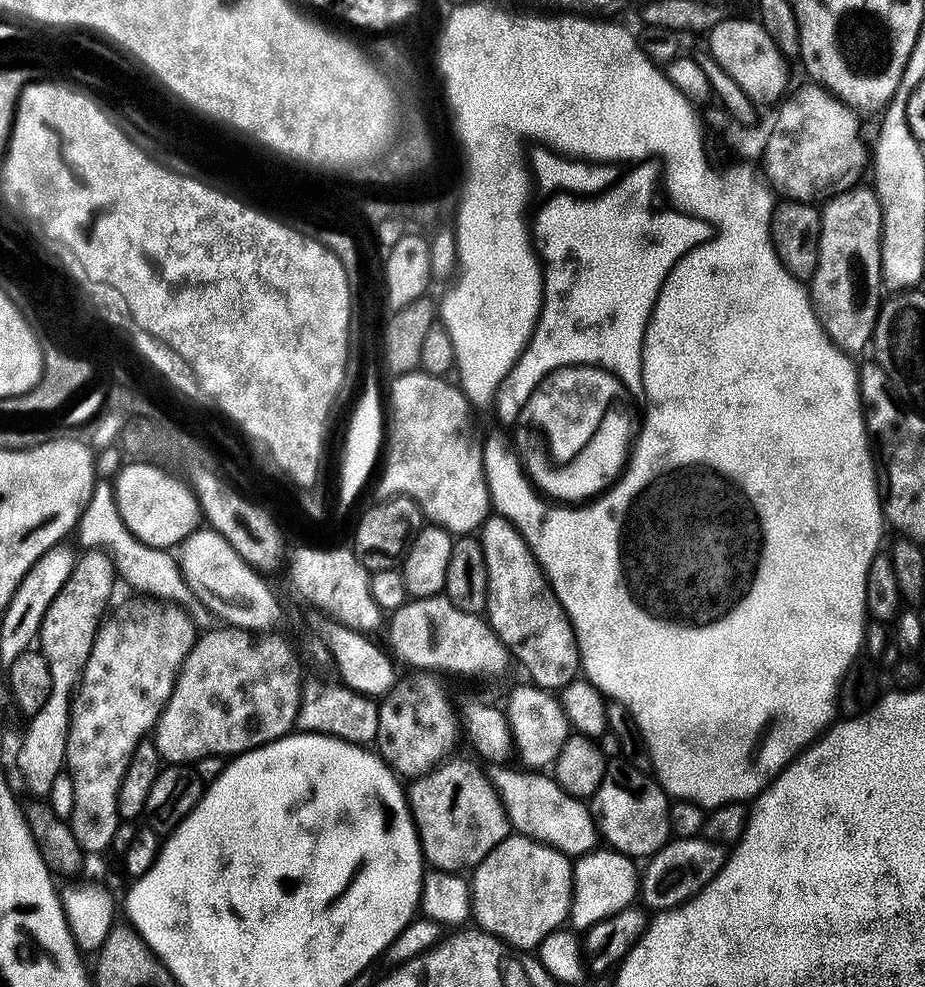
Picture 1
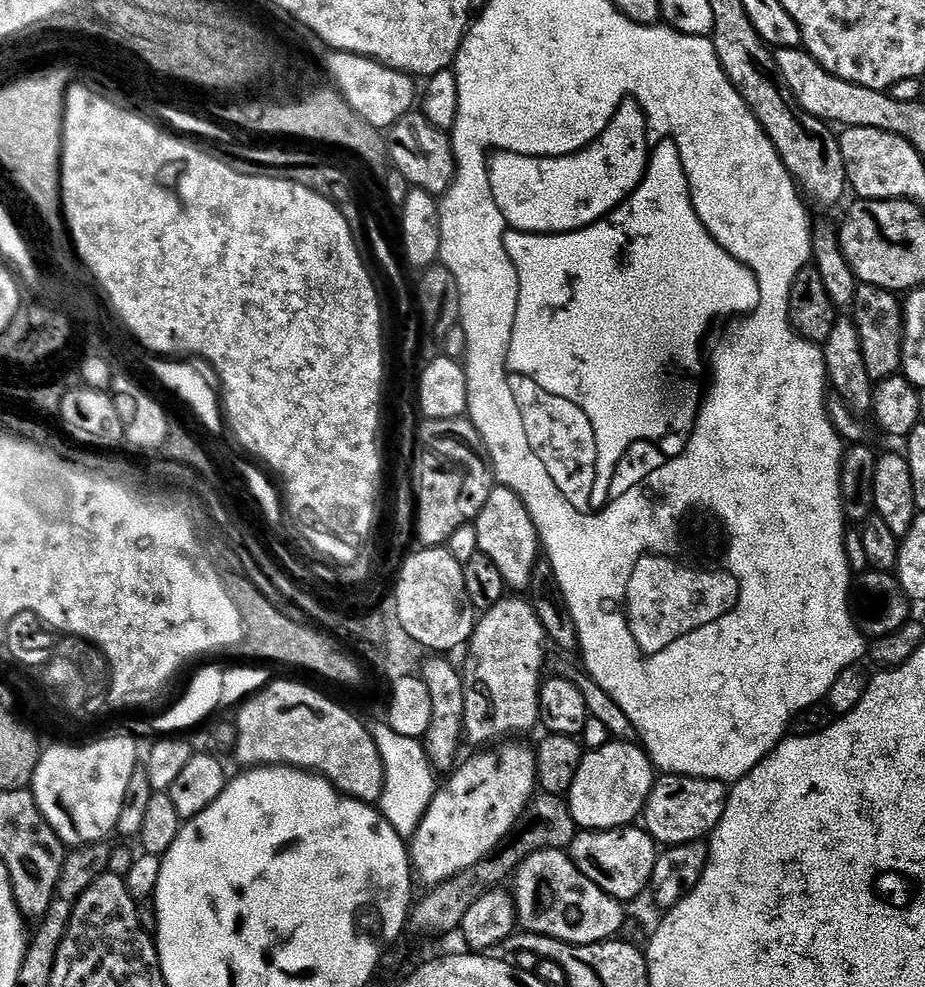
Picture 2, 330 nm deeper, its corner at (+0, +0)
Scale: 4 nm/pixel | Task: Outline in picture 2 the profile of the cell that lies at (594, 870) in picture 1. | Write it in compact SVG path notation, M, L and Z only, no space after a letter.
M640 826L612 828L609 832L584 830L572 843L570 855L581 874L590 878L594 886L598 886L616 900L629 902L628 900L636 900L643 892L645 895L649 891L658 845L652 835Z

